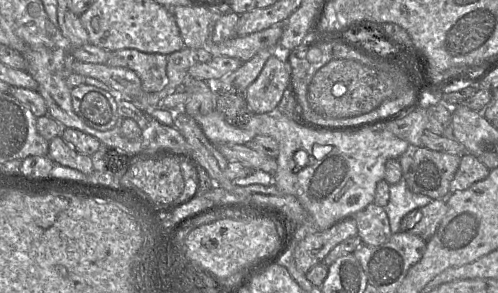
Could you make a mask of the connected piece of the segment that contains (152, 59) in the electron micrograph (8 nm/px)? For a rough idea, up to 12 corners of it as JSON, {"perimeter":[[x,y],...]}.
{"perimeter":[[113,51],[106,65],[133,70],[144,93],[168,83],[168,55]]}

